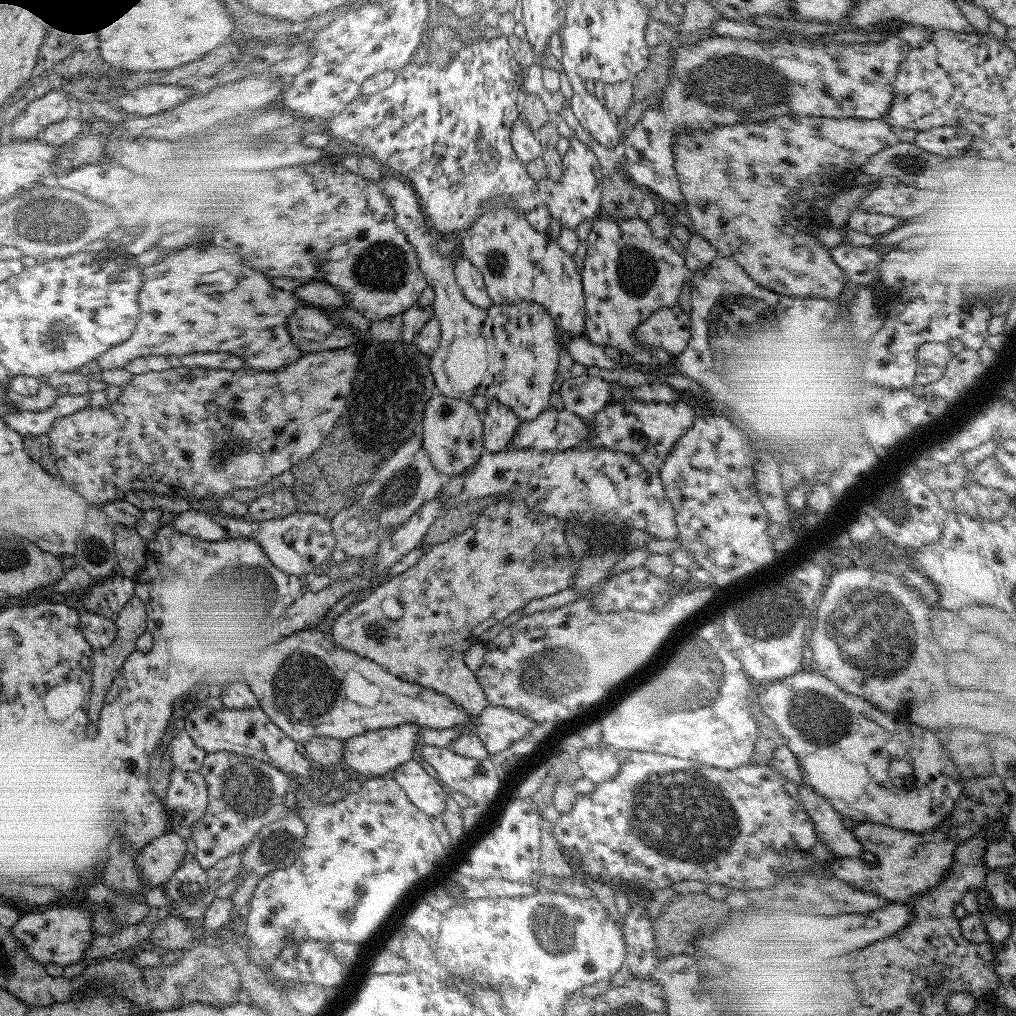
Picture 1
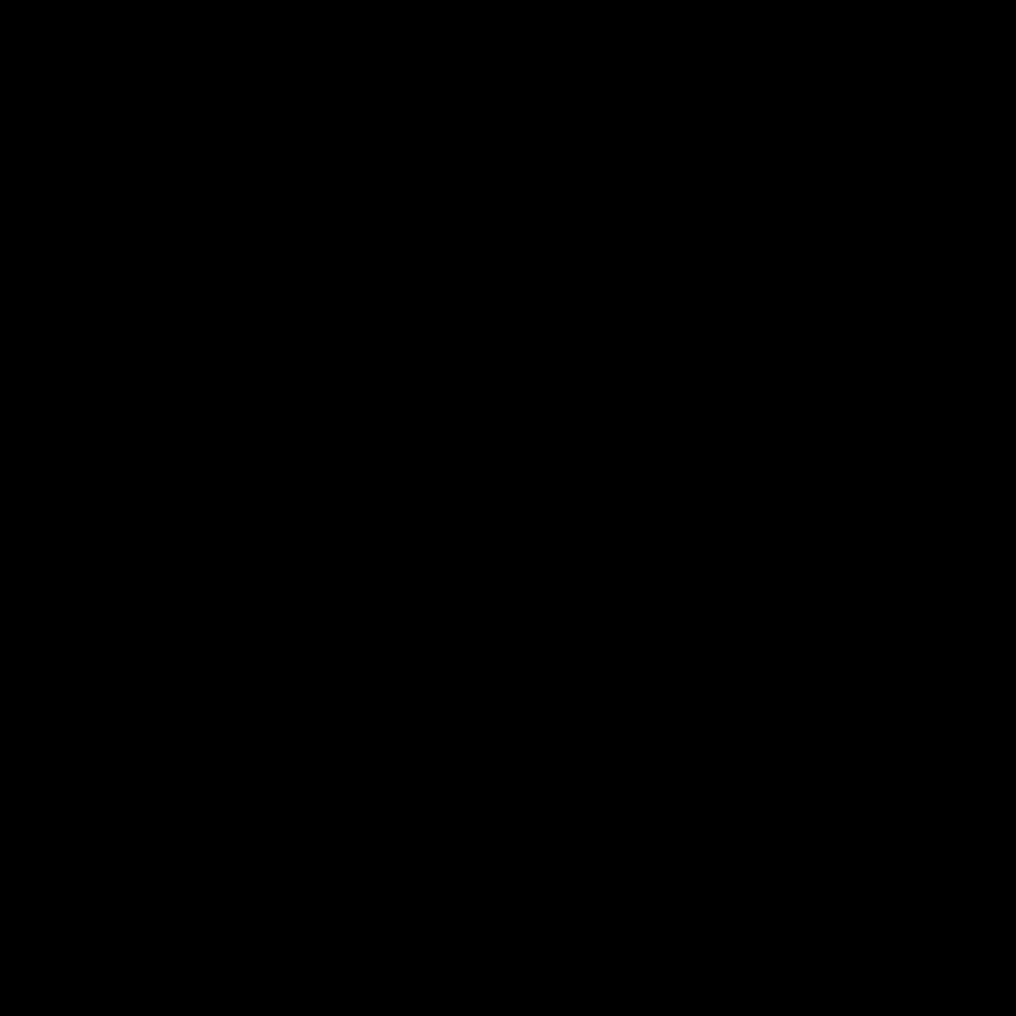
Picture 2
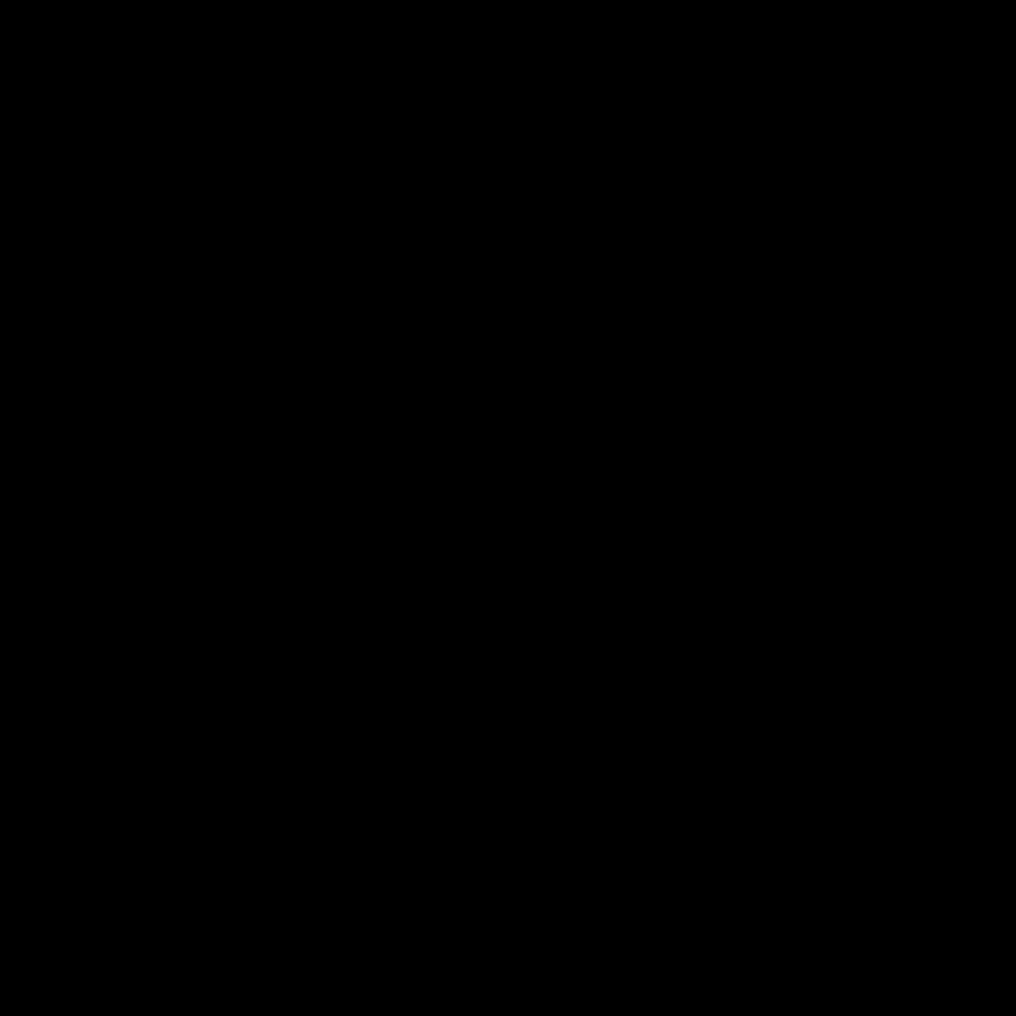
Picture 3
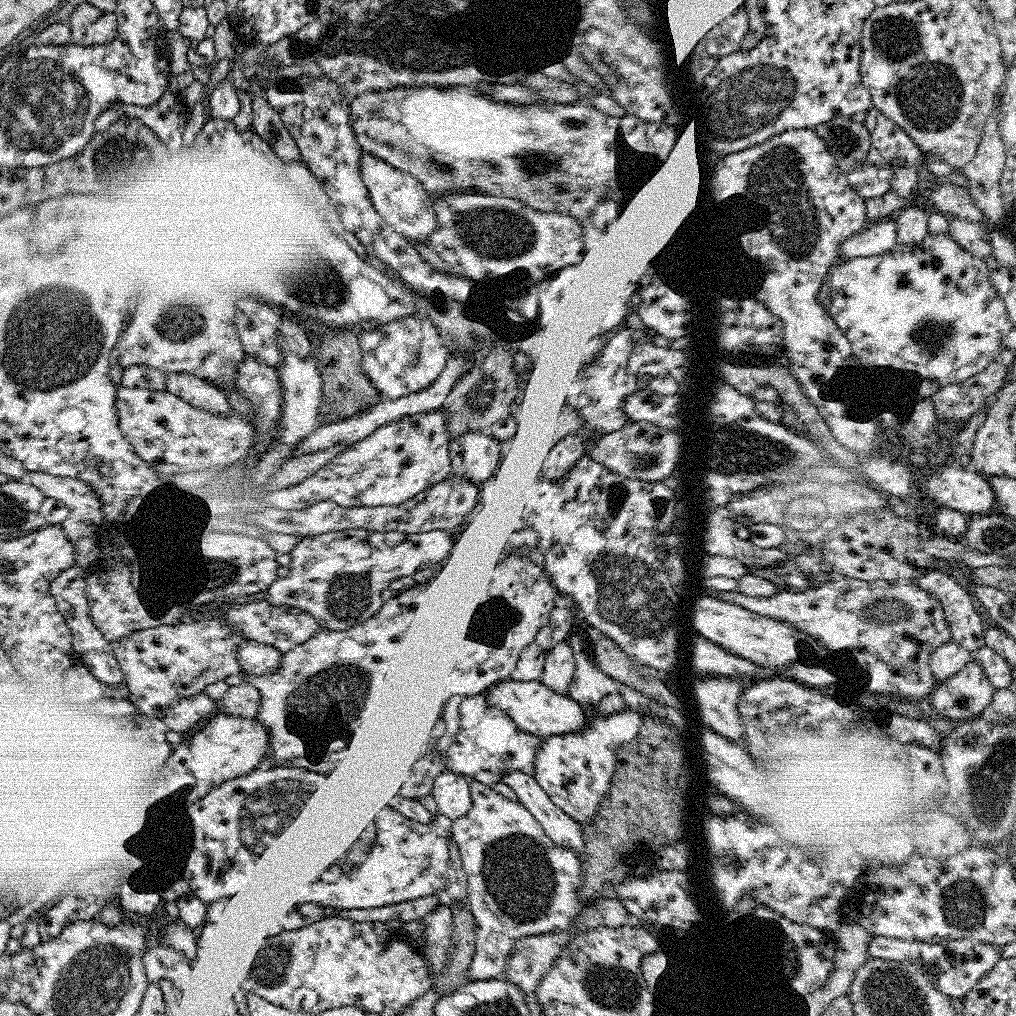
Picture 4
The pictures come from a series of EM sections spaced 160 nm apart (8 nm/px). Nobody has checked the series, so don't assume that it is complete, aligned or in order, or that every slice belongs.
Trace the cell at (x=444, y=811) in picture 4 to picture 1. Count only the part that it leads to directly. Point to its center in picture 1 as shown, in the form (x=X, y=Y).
(x=423, y=792)

